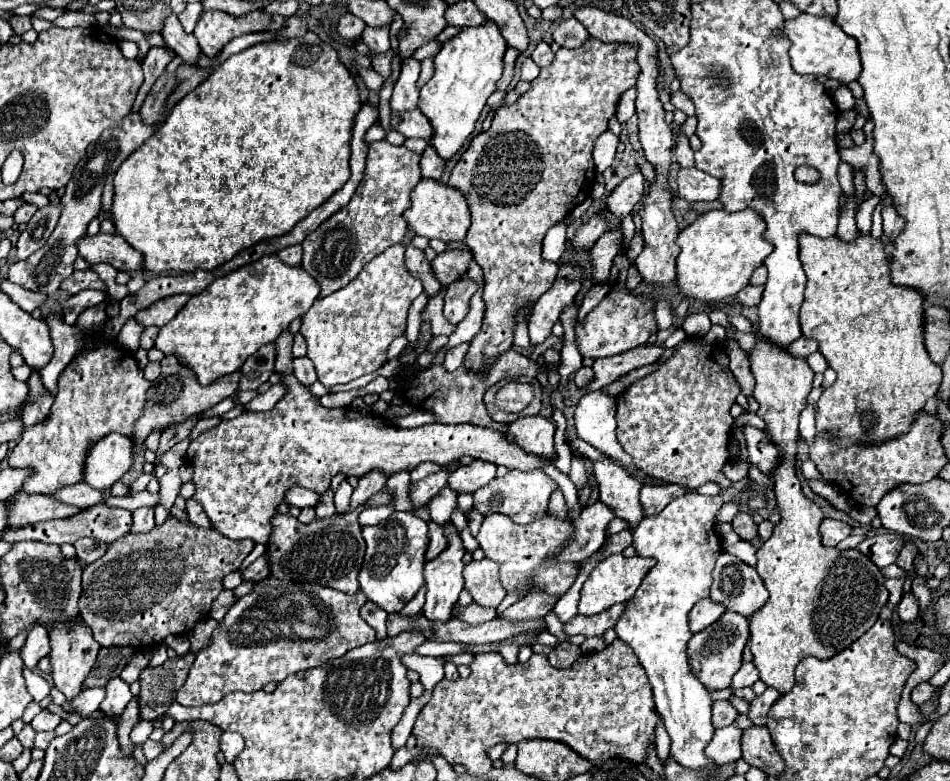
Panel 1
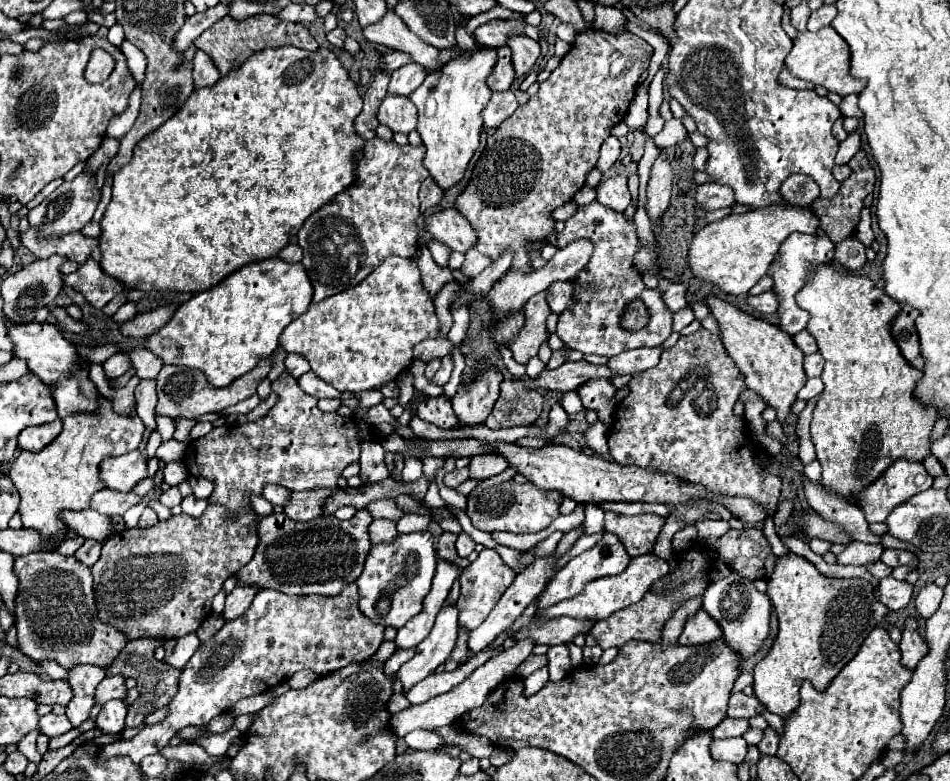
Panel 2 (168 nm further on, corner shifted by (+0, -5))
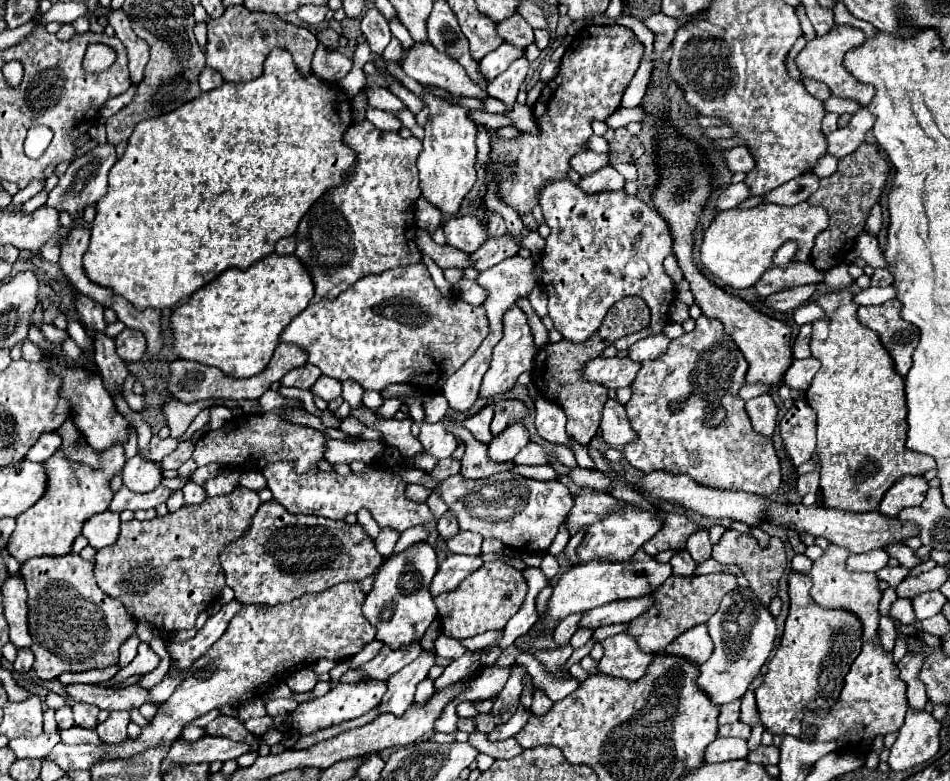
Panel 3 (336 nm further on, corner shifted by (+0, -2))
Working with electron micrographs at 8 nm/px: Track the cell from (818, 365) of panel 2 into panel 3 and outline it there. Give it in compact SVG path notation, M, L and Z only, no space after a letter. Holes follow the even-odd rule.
M807 358L807 360L793 360L793 364L789 366L789 370L783 376L783 382L789 388L799 388L799 390L807 390L807 386L813 380L813 374L819 370L819 362L815 358Z

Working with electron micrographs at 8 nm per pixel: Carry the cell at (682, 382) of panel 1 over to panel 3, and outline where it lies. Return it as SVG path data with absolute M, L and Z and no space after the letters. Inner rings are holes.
M699 316L695 330L671 340L669 350L657 360L643 362L631 390L633 396L625 404L627 416L639 438L623 448L625 460L641 470L663 470L671 474L687 474L701 486L719 490L741 490L757 496L773 494L781 484L781 468L773 448L773 440L753 430L745 412L745 402L739 398L739 388L745 384L747 360L737 344L729 338L723 324L709 316Z

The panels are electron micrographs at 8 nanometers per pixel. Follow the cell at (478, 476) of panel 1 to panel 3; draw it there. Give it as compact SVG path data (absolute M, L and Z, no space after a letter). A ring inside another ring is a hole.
M515 422L493 438L493 442L489 444L489 456L495 462L507 462L513 460L517 452L527 444L529 444L527 428L523 426L523 422Z

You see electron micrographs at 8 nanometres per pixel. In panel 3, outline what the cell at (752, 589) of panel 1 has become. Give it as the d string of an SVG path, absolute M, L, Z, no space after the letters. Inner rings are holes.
M737 588L723 596L719 610L707 622L707 630L715 650L711 658L699 666L697 686L715 706L723 706L727 702L739 700L747 692L747 686L753 682L753 678L759 676L761 666L773 650L777 632L775 618L769 614L769 610L759 606L759 598L755 598L751 588Z

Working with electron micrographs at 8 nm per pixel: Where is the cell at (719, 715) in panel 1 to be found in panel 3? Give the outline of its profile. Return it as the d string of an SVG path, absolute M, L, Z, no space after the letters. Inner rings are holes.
M735 722L735 724L727 724L719 728L719 736L733 736L733 738L747 740L749 734L751 734L751 728L749 724L743 724L743 722Z

